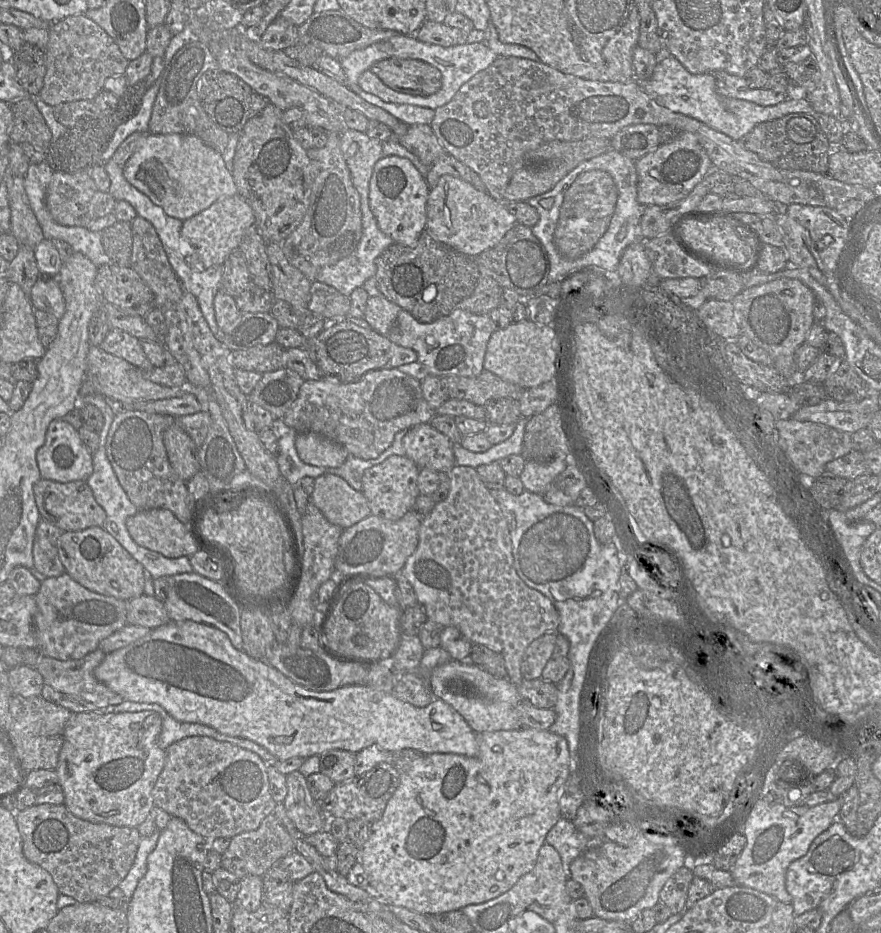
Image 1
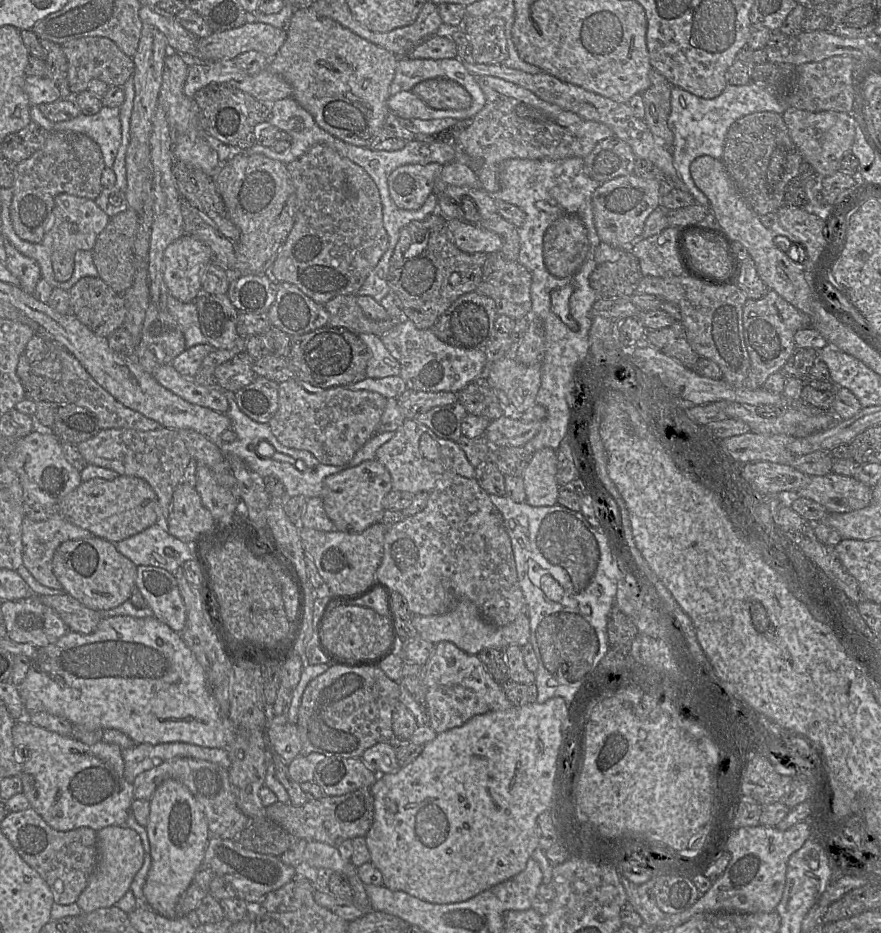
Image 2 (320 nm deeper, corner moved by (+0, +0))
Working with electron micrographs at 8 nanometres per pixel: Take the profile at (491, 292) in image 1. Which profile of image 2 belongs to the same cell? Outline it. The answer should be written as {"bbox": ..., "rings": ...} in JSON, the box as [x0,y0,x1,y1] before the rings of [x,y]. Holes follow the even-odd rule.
{"bbox":[431,292,497,350],"rings":[[[470,292],[457,298],[431,329],[441,341],[456,348],[485,350],[495,335],[494,321],[497,315],[495,302],[490,297],[480,292]]]}

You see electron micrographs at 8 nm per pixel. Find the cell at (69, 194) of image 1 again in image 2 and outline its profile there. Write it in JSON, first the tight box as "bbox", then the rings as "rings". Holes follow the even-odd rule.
{"bbox":[10,132,104,243],"rings":[[[51,132],[41,149],[16,164],[12,186],[13,198],[10,205],[10,218],[15,233],[25,241],[41,243],[52,220],[55,197],[61,193],[67,193],[95,200],[103,189],[101,175],[104,169],[100,147],[90,137],[75,132]]]}

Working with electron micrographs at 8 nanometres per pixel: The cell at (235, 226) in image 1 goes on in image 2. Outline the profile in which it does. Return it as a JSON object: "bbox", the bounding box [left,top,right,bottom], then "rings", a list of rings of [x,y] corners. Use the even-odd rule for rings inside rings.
{"bbox":[163,234,211,303],"rings":[[[184,234],[171,243],[163,255],[163,278],[169,294],[183,303],[193,302],[210,263],[211,250],[201,241]]]}

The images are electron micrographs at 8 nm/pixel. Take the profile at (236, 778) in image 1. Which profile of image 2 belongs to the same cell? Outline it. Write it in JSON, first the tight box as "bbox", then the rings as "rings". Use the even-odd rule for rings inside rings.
{"bbox":[132,758,251,839],"rings":[[[173,758],[141,772],[132,782],[134,798],[149,801],[156,788],[169,778],[184,784],[194,796],[205,814],[210,836],[235,839],[250,823],[251,820],[237,807],[228,769],[205,760]]]}

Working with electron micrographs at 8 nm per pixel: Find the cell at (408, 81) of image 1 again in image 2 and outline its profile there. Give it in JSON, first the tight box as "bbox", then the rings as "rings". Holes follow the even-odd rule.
{"bbox":[411,78,472,110],"rings":[[[446,78],[424,80],[416,84],[411,92],[436,110],[464,110],[472,103],[466,89]]]}

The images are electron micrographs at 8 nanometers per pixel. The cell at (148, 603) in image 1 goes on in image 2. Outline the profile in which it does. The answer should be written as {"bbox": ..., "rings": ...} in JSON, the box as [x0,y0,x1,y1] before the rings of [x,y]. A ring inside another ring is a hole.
{"bbox":[39,592,101,634],"rings":[[[66,592],[54,596],[39,595],[39,599],[60,616],[69,631],[91,634],[101,621],[98,611],[87,608]]]}

